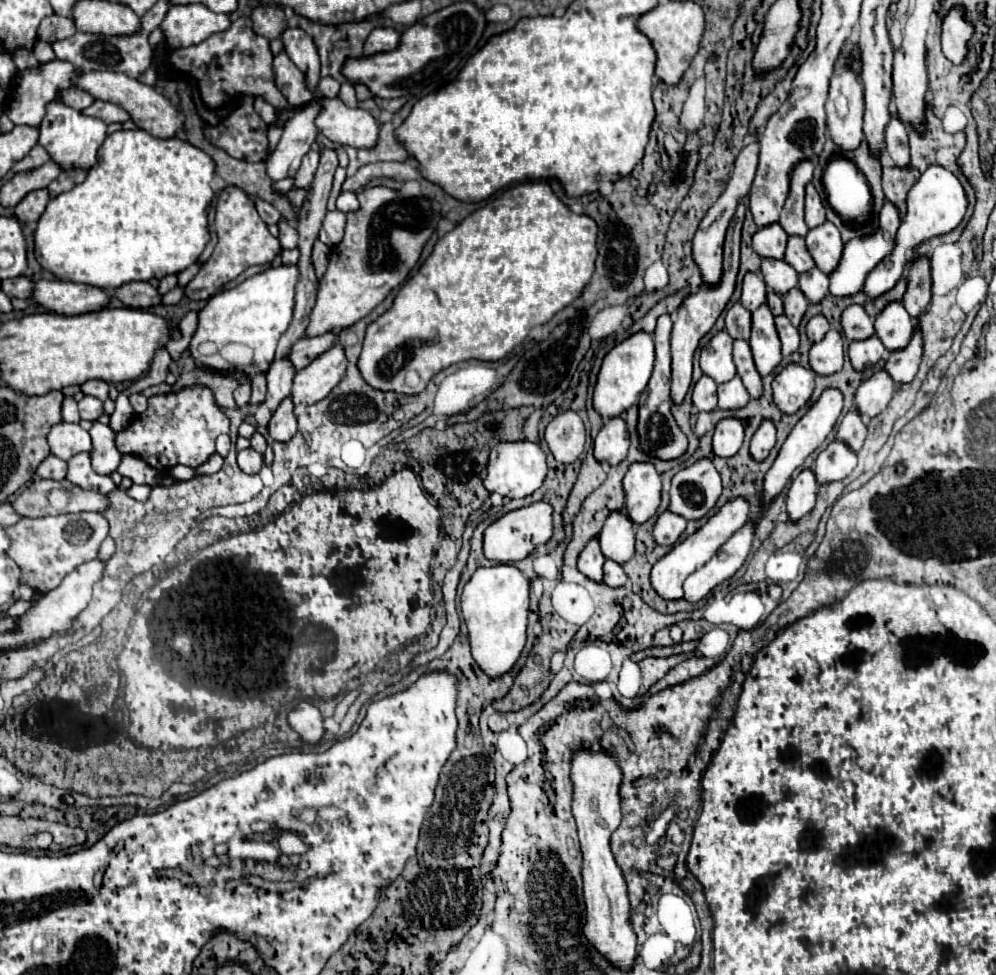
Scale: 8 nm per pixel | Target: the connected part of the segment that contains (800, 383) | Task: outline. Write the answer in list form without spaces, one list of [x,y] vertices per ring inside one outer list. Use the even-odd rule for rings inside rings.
[[[789,363],[773,379],[773,401],[783,413],[793,415],[807,403],[813,387],[813,371],[797,363]]]

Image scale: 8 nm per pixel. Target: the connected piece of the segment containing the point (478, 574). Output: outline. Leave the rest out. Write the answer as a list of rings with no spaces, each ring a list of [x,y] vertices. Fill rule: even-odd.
[[[513,565],[479,567],[461,593],[461,611],[469,629],[473,659],[489,675],[507,673],[525,647],[529,613],[529,579]]]

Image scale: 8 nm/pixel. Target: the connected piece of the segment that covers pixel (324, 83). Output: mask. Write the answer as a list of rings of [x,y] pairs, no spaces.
[[[324,77],[320,80],[317,90],[318,92],[329,98],[337,97],[341,84],[332,77]]]

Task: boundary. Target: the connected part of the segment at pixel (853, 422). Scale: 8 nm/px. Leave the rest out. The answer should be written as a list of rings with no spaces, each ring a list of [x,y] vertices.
[[[851,409],[843,417],[843,421],[841,421],[839,429],[837,429],[837,439],[847,443],[857,453],[861,449],[865,437],[867,437],[867,423],[865,423],[863,415],[857,409]]]

